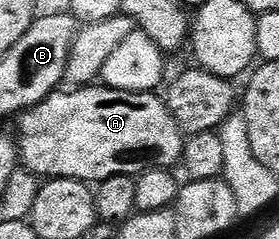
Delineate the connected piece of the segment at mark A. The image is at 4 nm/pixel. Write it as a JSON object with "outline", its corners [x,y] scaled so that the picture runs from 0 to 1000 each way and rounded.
{"outline":[[[319,351],[283,368],[219,368],[151,418],[115,460],[68,481],[72,669],[79,695],[147,749],[262,745],[283,762],[355,770],[394,736],[505,728],[559,695],[616,703],[656,665],[667,565],[602,460],[584,406],[541,393],[455,393],[398,377],[369,351]]]}

